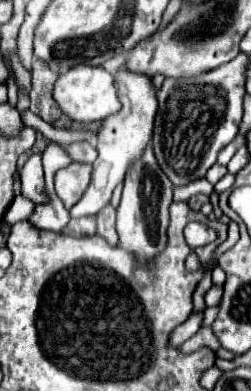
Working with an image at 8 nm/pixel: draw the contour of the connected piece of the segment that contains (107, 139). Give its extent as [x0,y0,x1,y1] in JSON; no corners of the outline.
[70,65,158,217]

